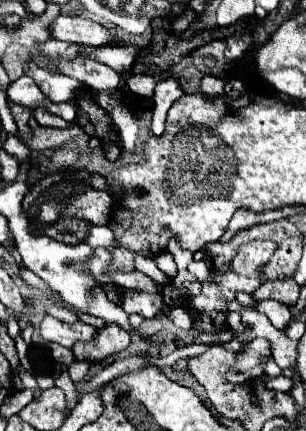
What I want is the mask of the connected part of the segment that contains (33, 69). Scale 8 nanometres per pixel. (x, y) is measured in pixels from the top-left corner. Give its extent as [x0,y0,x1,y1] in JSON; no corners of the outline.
[25,60,83,102]

